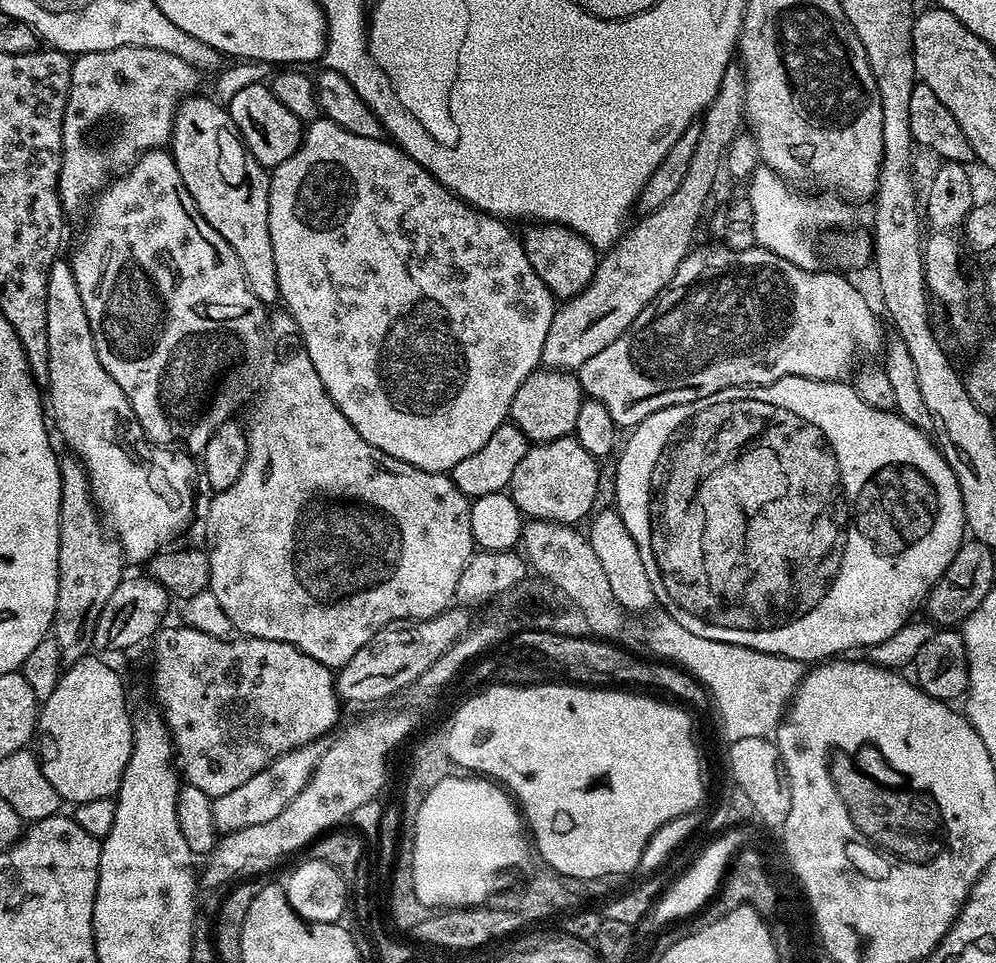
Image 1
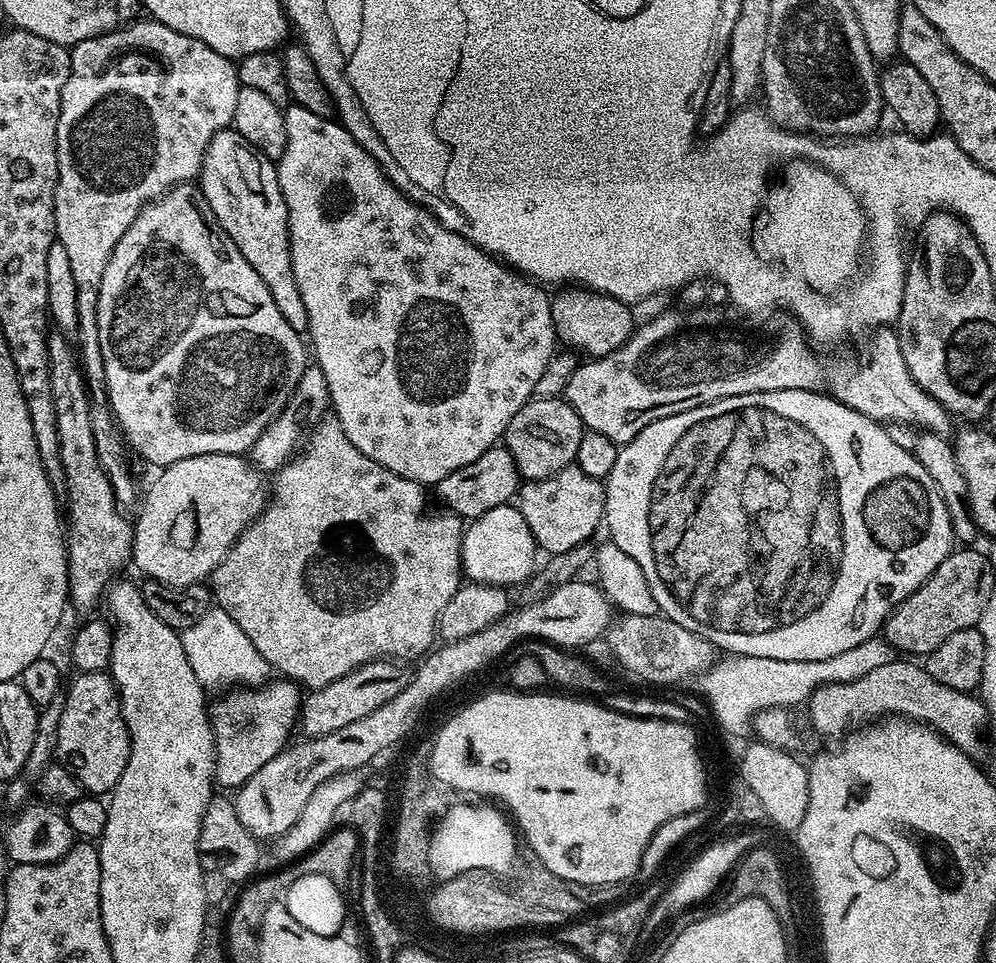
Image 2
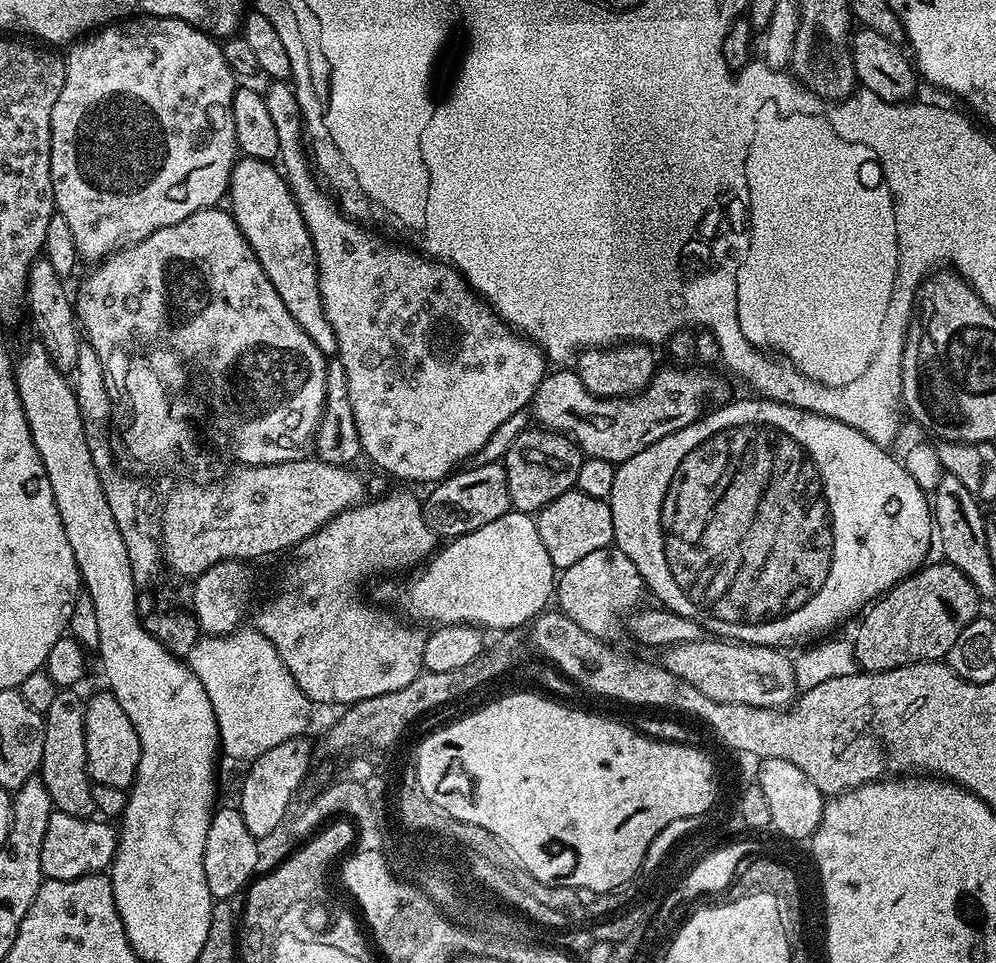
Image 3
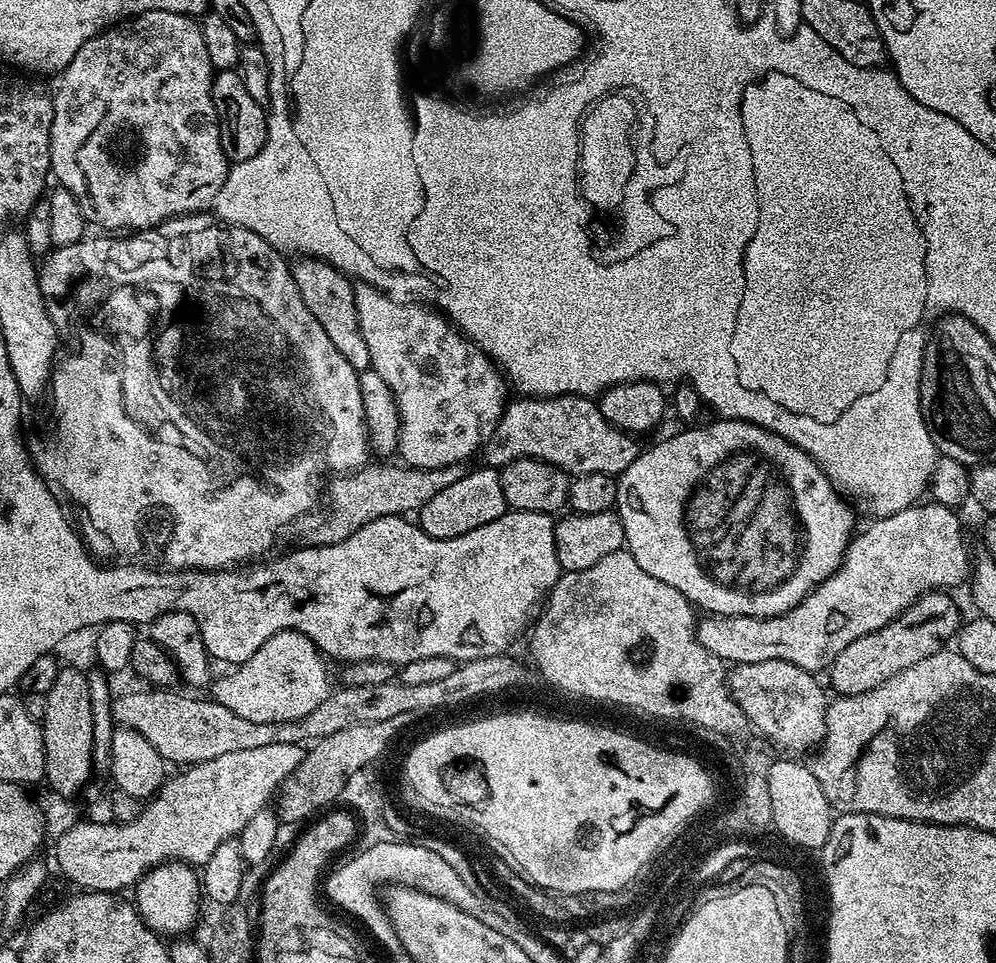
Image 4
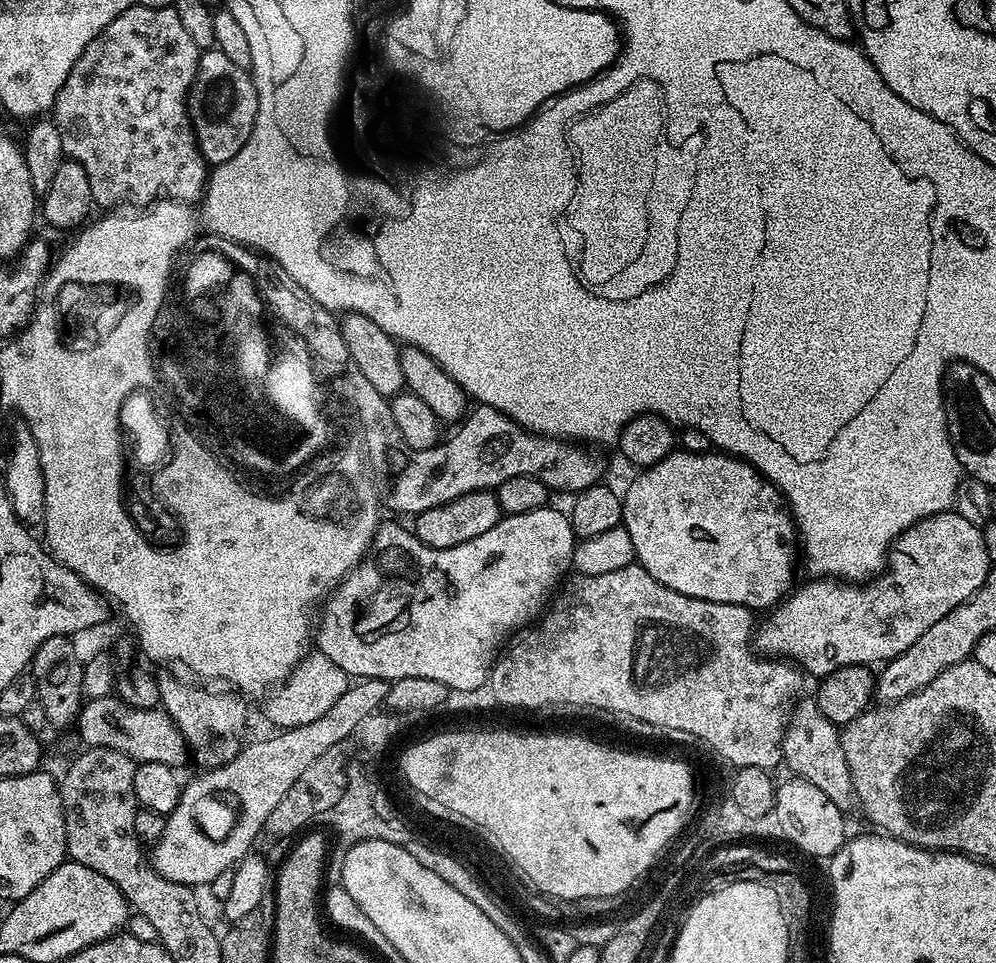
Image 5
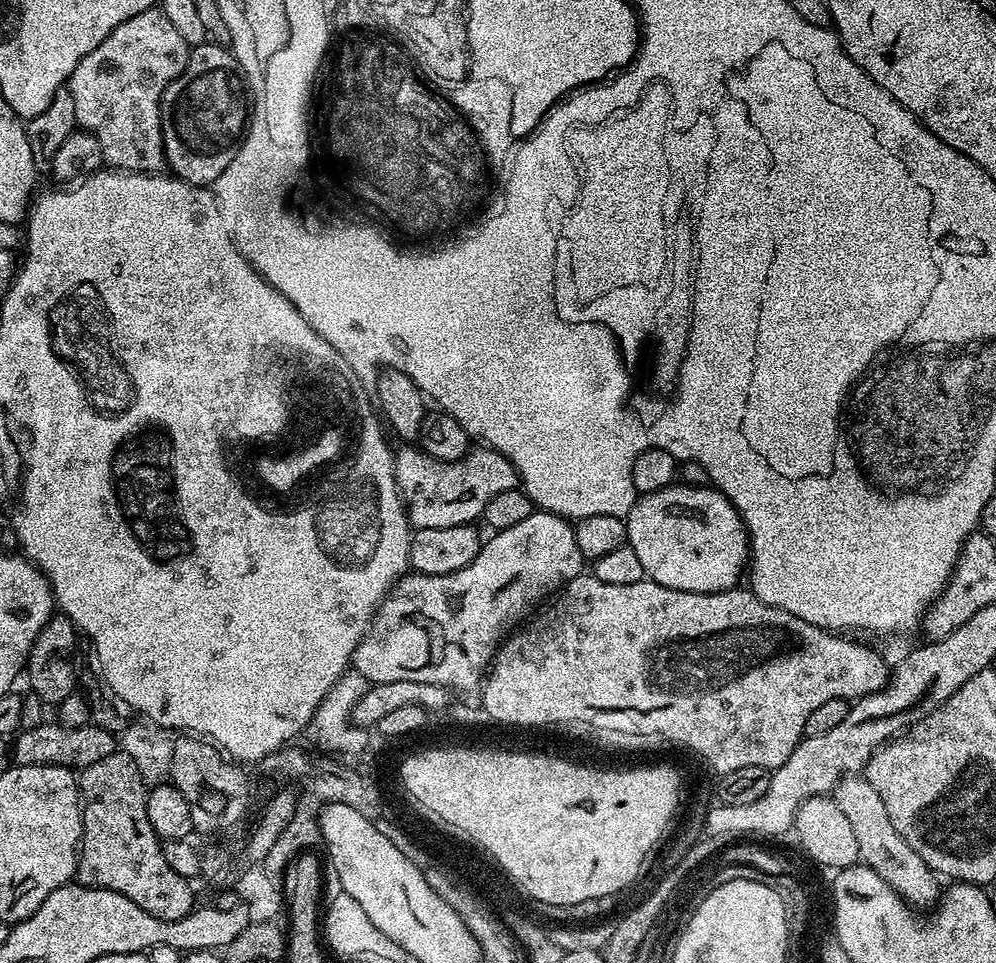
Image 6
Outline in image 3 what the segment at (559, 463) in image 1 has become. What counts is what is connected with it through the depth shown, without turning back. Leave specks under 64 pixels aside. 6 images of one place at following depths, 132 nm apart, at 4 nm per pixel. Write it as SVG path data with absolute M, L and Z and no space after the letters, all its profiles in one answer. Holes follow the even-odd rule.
M578 490L554 498L554 502L535 513L534 519L538 526L538 538L542 538L542 546L546 546L546 554L550 554L550 562L558 570L574 566L574 562L586 558L586 554L609 547L614 540L611 503L590 498L590 494L582 494Z

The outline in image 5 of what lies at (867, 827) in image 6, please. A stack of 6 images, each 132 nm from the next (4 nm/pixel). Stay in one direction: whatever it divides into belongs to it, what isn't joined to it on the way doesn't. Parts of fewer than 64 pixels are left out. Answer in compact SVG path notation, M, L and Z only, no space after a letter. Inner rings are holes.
M805 699L803 702L797 703L789 726L784 731L782 760L785 765L788 763L788 768L792 771L789 773L818 786L818 790L822 790L822 794L829 796L835 804L847 806L848 803L853 803L854 793L851 789L850 766L846 762L846 754L842 750L840 733L841 729L830 723L822 714L822 710L818 710L815 699Z

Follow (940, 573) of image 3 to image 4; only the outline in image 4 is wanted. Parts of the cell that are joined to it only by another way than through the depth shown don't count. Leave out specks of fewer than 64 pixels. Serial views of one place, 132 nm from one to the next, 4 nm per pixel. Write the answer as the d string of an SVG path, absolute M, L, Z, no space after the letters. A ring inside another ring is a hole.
M941 590L938 592L927 592L925 596L920 596L918 599L912 603L911 606L906 609L905 612L898 618L894 618L886 626L882 626L882 630L878 630L874 634L866 634L866 638L858 638L858 642L850 642L850 646L846 646L846 650L842 650L842 654L838 654L838 658L834 658L834 662L826 669L826 677L828 676L827 683L830 685L832 683L833 693L836 696L853 696L854 694L866 694L866 690L874 690L874 686L882 686L882 682L886 682L886 678L894 678L894 674L898 674L898 670L906 670L910 666L914 666L914 662L922 662L922 658L930 658L930 654L938 654L939 652L945 651L946 645L944 644L955 637L961 623L962 615L956 609L956 604L951 600L949 593L947 591Z

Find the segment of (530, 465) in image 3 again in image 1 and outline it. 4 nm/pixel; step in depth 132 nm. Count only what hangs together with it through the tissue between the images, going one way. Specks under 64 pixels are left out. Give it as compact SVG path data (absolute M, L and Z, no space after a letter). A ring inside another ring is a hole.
M541 367L518 386L518 394L514 394L511 423L516 424L526 434L529 442L549 444L563 436L573 435L578 422L578 410L586 399L581 387L579 375L571 371L557 371L555 368Z

